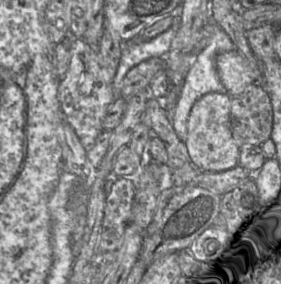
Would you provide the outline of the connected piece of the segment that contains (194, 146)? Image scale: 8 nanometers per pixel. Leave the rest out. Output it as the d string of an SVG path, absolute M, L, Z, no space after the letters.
M210 92L193 105L187 124L185 146L189 162L203 172L221 172L239 165L240 147L232 137L230 124L231 96Z

